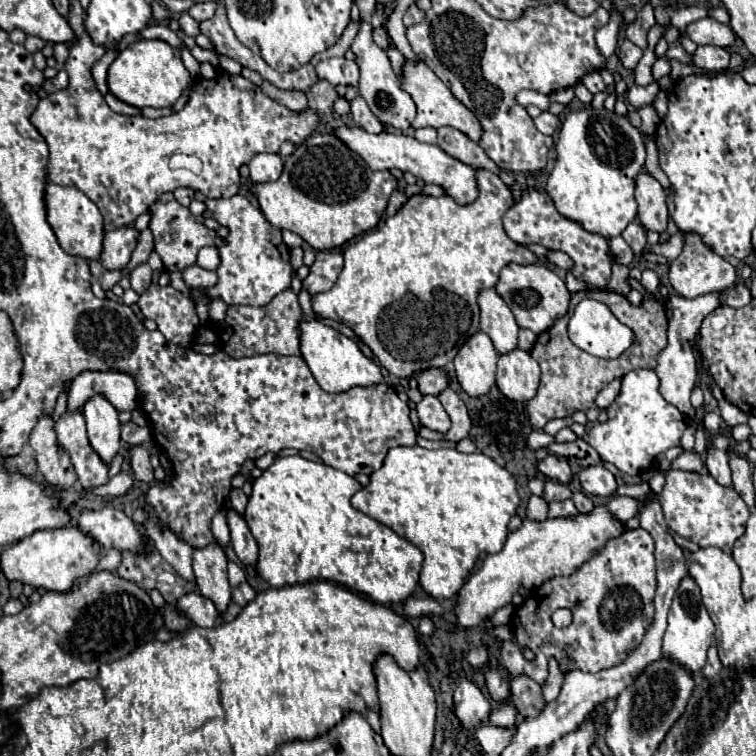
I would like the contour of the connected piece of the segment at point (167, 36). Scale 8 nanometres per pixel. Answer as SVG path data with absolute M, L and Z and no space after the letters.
M154 24L147 26L140 31L139 35L143 39L161 39L162 41L166 41L174 48L185 48L185 43L183 40L165 25Z

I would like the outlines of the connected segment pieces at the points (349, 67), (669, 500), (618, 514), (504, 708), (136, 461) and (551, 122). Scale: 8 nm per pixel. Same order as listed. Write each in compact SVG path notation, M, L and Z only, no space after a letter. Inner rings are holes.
M330 57L330 59L322 59L316 65L316 73L318 79L330 81L332 85L354 85L358 87L358 65L356 61L348 61L344 57Z
M670 469L666 475L666 485L660 493L660 505L666 519L666 525L684 539L694 541L700 547L718 547L724 553L732 553L732 547L738 537L746 531L748 507L734 487L718 485L708 471L690 473Z
M619 496L613 497L610 500L606 504L606 508L615 519L625 523L636 516L638 512L638 502L636 499L628 496Z
M508 699L504 703L498 705L496 711L490 713L490 723L496 725L496 727L512 727L516 723L516 707L514 703Z
M140 445L132 449L132 473L142 483L154 483L154 469L150 465L150 453Z
M542 111L542 113L534 119L534 125L536 125L536 129L538 129L540 133L544 133L544 135L556 135L556 131L558 131L558 127L560 127L560 119L558 119L556 115L550 115L550 113Z

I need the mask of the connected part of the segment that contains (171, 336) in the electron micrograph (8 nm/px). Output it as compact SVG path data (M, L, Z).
M150 285L146 293L140 295L138 307L146 319L156 321L158 331L178 347L192 347L196 341L198 313L196 301L190 295L166 285Z

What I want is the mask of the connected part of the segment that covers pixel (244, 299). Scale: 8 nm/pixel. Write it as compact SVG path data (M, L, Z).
M234 195L228 199L206 199L204 203L208 211L212 211L212 219L216 219L222 227L228 227L228 237L218 247L220 265L216 269L216 285L202 287L200 291L204 291L210 301L222 299L226 305L268 305L278 293L290 287L294 273L290 265L290 249L282 241L280 229L272 227L260 209L254 207L244 195Z

